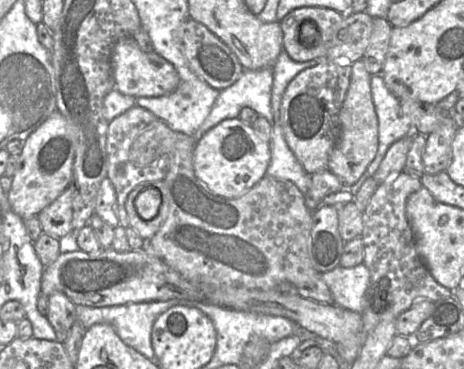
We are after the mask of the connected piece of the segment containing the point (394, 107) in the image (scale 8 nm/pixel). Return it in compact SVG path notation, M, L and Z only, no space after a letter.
M382 75L371 76L371 93L378 118L379 143L375 158L352 186L344 186L354 196L362 184L373 177L389 147L397 140L411 136L413 124L403 112L399 99L388 89Z

